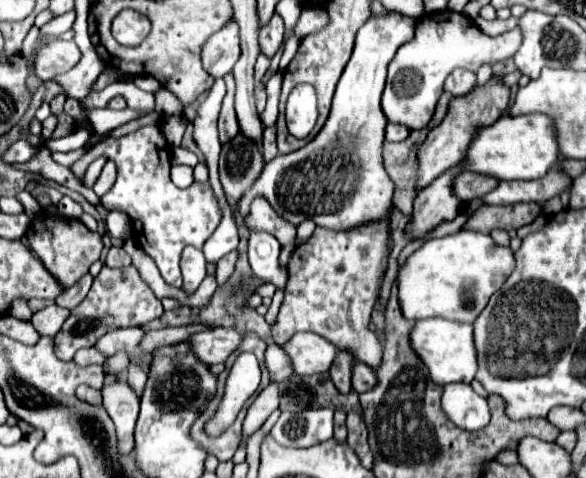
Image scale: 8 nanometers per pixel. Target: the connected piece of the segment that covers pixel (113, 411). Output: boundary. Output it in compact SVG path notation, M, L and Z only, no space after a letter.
M107 374L107 380L101 388L103 408L113 418L119 438L119 452L133 452L135 448L135 424L139 416L139 396L127 384L113 374Z

